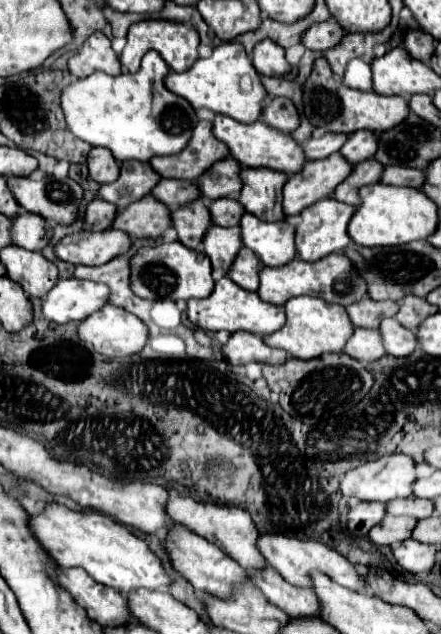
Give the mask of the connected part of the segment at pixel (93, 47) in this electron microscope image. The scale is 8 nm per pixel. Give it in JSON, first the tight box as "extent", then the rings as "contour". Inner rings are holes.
{"extent":[69,32,121,78],"contour":[[[103,32],[91,34],[85,44],[69,58],[69,72],[77,78],[89,76],[95,70],[101,70],[105,74],[121,72],[121,62]]]}

